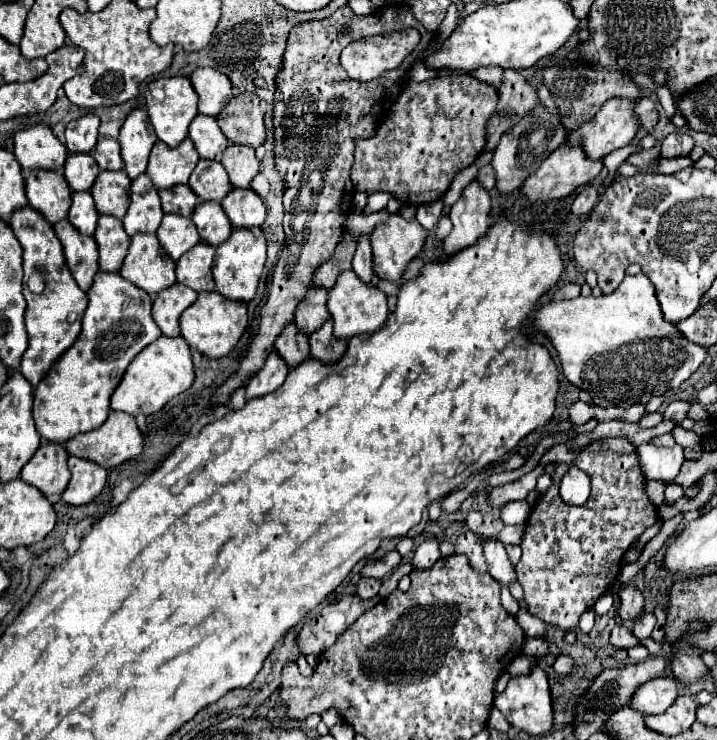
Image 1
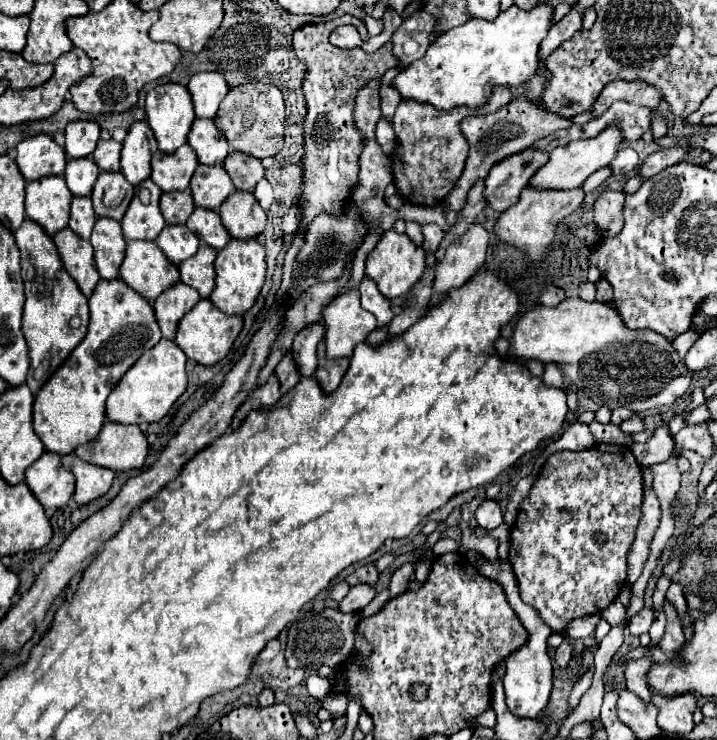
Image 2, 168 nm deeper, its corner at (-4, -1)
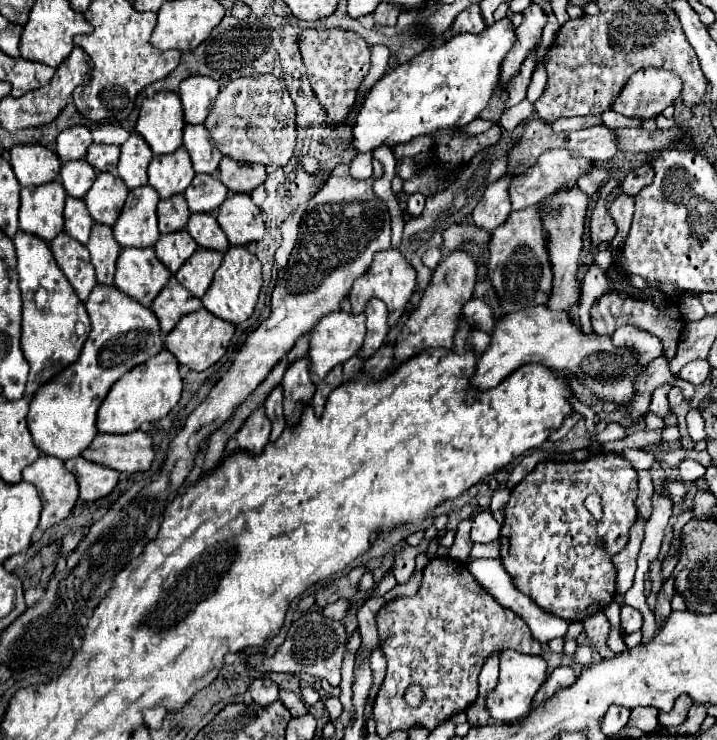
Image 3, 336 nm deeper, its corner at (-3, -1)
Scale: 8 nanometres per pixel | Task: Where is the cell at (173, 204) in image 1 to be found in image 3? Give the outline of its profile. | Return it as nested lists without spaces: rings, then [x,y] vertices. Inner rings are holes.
[[[173,195],[171,199],[161,199],[157,205],[157,217],[159,217],[159,231],[161,233],[171,233],[185,229],[187,219],[191,211],[187,207],[187,201],[183,195]]]

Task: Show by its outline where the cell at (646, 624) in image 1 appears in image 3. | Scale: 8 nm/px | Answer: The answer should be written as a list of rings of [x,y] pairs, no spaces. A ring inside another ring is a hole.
[[[625,605],[621,609],[621,629],[625,633],[635,633],[635,631],[641,631],[641,627],[643,627],[643,615],[637,609]]]

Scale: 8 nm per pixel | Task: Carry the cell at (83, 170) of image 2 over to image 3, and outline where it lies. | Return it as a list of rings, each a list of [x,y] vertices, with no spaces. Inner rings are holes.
[[[85,159],[63,163],[59,175],[61,175],[61,183],[63,183],[67,195],[79,197],[79,199],[87,195],[87,191],[91,189],[91,183],[97,177],[95,169]]]

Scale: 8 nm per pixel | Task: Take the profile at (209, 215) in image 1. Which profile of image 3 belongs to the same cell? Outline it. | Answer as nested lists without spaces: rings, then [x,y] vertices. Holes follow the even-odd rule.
[[[193,213],[193,215],[189,217],[187,231],[189,231],[191,237],[197,241],[199,247],[213,249],[213,251],[221,251],[221,253],[225,253],[225,251],[229,249],[227,237],[223,235],[223,229],[219,227],[215,215],[211,215],[211,213],[207,213],[207,215]]]

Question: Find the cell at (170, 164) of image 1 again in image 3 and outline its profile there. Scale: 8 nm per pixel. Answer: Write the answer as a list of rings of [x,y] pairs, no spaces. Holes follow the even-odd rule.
[[[185,147],[171,155],[155,155],[149,163],[149,185],[157,189],[161,199],[183,193],[193,177],[195,171]]]

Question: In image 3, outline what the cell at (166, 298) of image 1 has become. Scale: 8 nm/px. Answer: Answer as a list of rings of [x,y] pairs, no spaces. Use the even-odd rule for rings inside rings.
[[[175,277],[169,279],[169,283],[161,289],[161,293],[155,297],[151,305],[153,313],[159,319],[163,335],[167,335],[183,315],[193,313],[201,307],[203,307],[201,299],[193,297]]]

